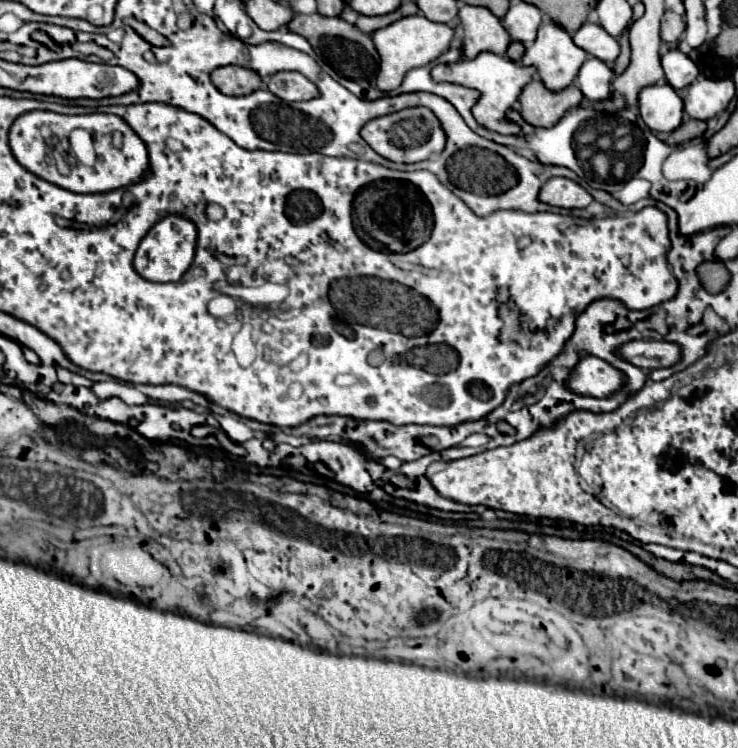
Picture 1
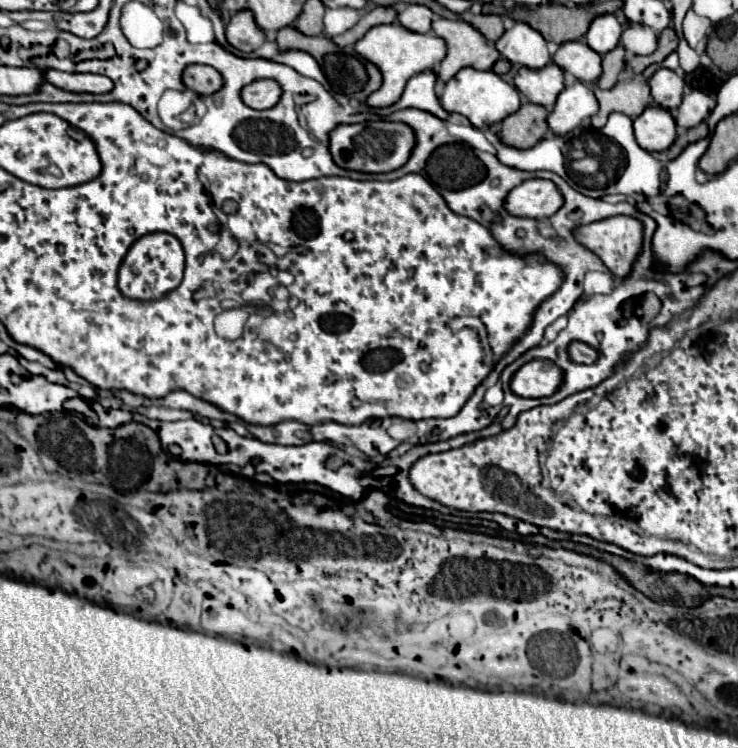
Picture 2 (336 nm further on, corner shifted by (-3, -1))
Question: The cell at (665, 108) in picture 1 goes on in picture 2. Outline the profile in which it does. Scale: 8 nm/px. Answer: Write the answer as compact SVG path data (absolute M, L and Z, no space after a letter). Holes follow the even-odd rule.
M647 107L635 121L635 139L645 151L665 151L675 141L675 119L661 107Z

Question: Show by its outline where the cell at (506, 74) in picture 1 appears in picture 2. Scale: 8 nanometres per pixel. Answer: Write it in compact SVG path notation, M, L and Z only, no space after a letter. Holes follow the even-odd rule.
M461 69L447 85L441 95L441 105L449 113L461 113L465 115L473 127L485 129L491 123L503 121L505 117L513 115L521 101L519 101L519 91L503 81L497 73L493 71L477 71L477 69Z

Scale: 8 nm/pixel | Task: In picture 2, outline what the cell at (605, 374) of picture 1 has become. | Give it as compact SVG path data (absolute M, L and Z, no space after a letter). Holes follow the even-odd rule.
M529 361L511 377L517 397L547 397L563 383L563 371L553 361Z

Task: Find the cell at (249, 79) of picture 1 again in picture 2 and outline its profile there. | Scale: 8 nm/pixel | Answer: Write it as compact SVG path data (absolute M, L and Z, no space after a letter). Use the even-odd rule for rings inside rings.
M187 65L181 75L181 81L189 91L193 91L199 97L213 95L223 85L223 79L217 73L217 69L209 65Z

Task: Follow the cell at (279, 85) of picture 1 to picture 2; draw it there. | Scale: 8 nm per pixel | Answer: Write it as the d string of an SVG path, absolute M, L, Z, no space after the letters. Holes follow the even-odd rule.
M259 79L241 89L241 101L251 109L271 109L281 99L281 87L273 79Z

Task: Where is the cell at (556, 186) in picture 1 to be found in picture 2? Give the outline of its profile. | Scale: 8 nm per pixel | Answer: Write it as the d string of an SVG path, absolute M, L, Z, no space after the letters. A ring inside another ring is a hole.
M529 179L513 187L505 197L505 209L515 217L551 217L563 205L561 193L551 181Z

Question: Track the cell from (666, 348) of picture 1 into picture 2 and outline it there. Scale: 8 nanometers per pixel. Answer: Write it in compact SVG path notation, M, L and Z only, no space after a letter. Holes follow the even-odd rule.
M571 341L569 347L567 347L567 353L569 353L569 359L575 361L575 363L593 363L593 361L597 361L597 351L591 349L589 345L581 343L581 341Z

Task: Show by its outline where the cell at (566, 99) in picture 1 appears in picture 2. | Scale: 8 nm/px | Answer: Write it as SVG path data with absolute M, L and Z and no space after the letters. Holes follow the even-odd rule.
M525 103L513 117L507 117L501 127L501 141L515 149L529 149L541 141L547 131L547 109Z

